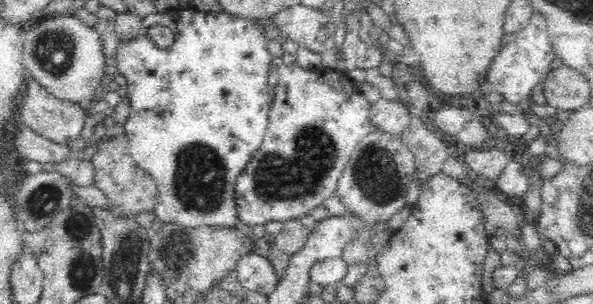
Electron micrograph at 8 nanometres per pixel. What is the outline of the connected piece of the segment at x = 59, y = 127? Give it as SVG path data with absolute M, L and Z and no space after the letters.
M35 78L24 83L22 94L21 103L17 105L21 122L29 124L35 132L62 144L79 138L86 117L82 103L68 103L59 99Z

